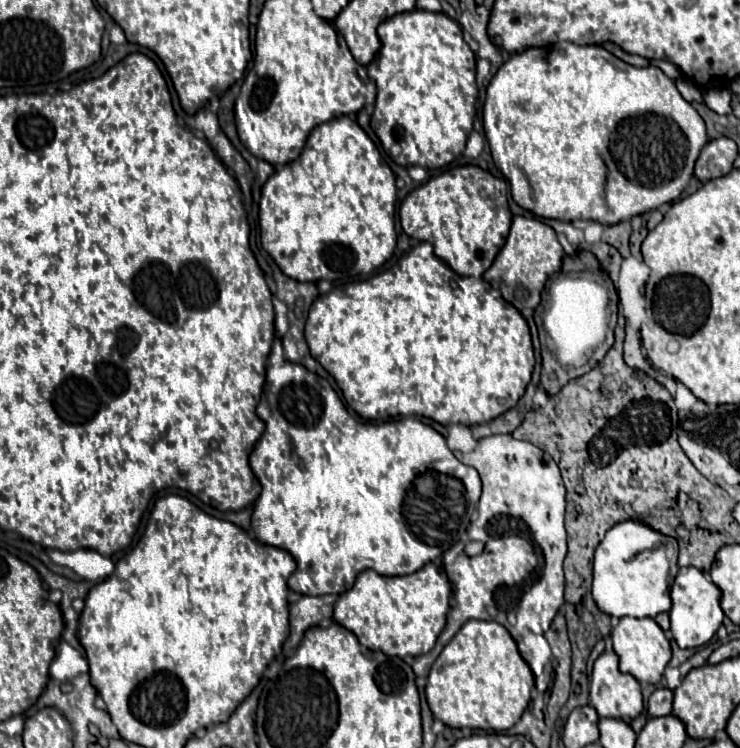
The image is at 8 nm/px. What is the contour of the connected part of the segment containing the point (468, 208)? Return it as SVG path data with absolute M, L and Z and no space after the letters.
M457 166L429 178L399 208L399 220L407 236L433 244L435 254L459 276L475 278L483 276L503 248L511 218L505 182L477 166Z

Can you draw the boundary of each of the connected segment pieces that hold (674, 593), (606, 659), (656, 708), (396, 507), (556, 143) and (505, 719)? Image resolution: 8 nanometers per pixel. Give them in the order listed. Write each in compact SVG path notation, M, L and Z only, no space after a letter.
M683 568L679 570L677 578L675 578L675 586L671 586L671 610L669 610L669 618L671 618L671 634L675 638L675 642L679 644L679 648L697 648L707 644L717 628L723 624L723 610L719 606L721 602L721 592L719 588L707 578L705 572L697 570L697 568Z
M605 652L595 660L593 674L591 674L591 706L599 712L601 718L635 720L643 712L641 686L631 674L619 672L617 662L619 662L619 658L615 652Z
M657 688L651 696L649 696L649 716L667 716L671 714L671 706L673 706L673 690L669 688Z
M285 362L279 368L277 366L267 368L267 382L265 382L265 388L263 388L261 402L257 406L257 416L265 422L265 432L263 432L261 440L255 444L249 462L251 462L251 468L257 476L257 480L261 482L263 490L261 490L261 496L255 502L251 528L255 532L257 540L261 540L263 544L283 548L295 558L297 570L291 574L291 578L287 582L293 592L299 592L299 594L305 594L305 596L341 594L347 588L351 588L357 574L361 570L367 570L367 568L375 570L383 576L413 574L421 566L425 566L427 562L433 562L435 558L439 558L451 544L459 542L461 534L467 530L471 516L475 512L475 506L479 502L479 496L481 496L479 474L475 472L475 468L459 462L453 456L453 452L447 448L445 438L437 430L433 430L431 426L423 424L421 420L405 418L405 420L391 420L391 422L385 422L385 424L365 424L365 422L353 418L347 412L347 408L343 406L343 402L339 400L339 396L335 394L335 390L329 386L327 380L315 376L305 366L293 364L293 362Z
M555 42L543 48L525 48L523 52L513 54L503 66L497 70L493 80L487 86L483 112L483 134L491 146L491 156L502 177L511 184L511 196L521 208L533 212L541 218L555 220L593 220L599 224L619 224L623 220L631 220L633 216L651 212L679 198L689 180L693 178L693 166L707 144L705 122L699 112L679 94L675 82L663 74L661 68L647 66L635 68L625 64L611 52L601 46L579 46L573 42Z
M469 620L443 648L427 678L427 704L437 720L451 728L505 732L529 706L533 676L519 656L516 641L497 622Z

